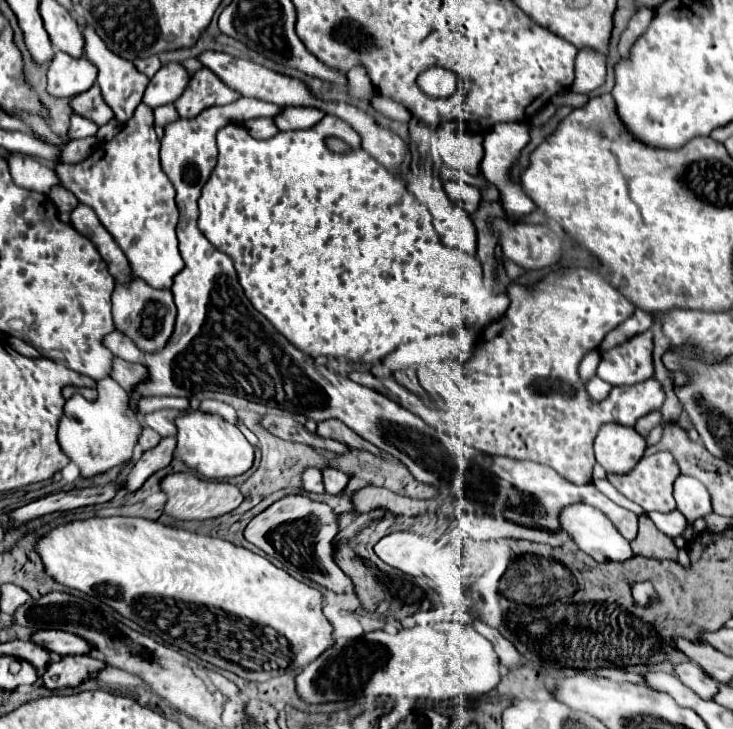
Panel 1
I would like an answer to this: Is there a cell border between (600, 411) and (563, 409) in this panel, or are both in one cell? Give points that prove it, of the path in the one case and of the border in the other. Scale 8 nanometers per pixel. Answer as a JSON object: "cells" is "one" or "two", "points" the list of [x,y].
{"cells":"one","points":[[582,411]]}

